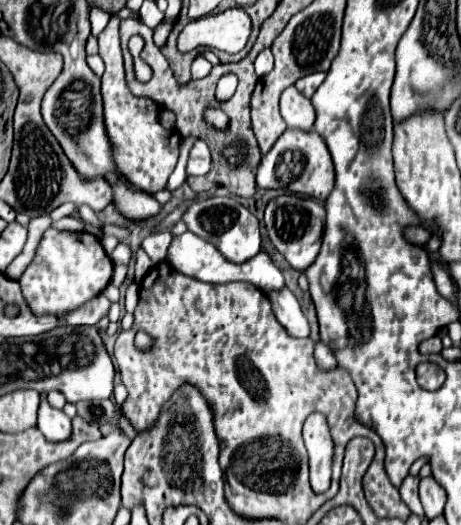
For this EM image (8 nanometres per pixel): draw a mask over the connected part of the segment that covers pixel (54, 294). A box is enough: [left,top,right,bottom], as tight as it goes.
[18,230,112,322]

